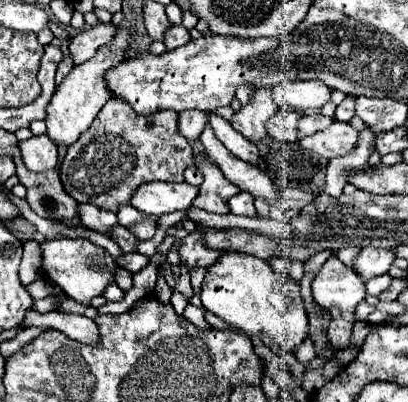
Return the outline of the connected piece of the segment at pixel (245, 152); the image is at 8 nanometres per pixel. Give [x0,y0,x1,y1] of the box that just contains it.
[208,113,260,165]

